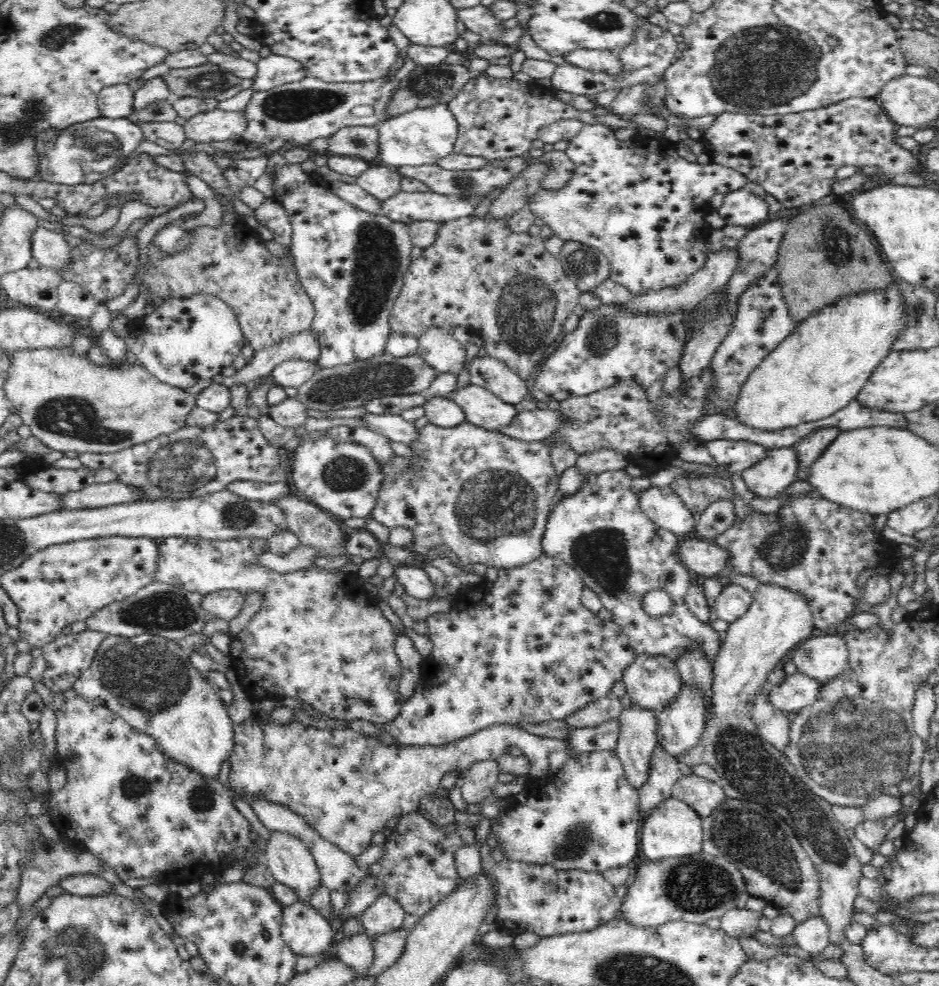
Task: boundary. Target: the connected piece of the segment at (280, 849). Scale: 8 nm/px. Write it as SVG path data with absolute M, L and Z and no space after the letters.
M275 831L271 834L263 856L263 863L268 867L275 882L284 884L290 888L290 891L294 892L296 900L308 902L311 896L323 885L320 869L309 847L288 833Z

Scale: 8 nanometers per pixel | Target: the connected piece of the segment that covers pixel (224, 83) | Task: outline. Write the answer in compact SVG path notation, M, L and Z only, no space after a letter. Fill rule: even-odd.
M208 63L190 68L169 69L161 76L172 97L197 96L216 98L224 90L240 83L240 79Z

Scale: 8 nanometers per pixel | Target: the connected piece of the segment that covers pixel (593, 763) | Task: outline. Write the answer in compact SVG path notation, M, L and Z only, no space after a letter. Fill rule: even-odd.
M614 749L606 750L579 750L575 752L574 756L570 756L562 768L558 768L558 772L549 775L546 778L538 778L532 775L527 776L525 783L525 792L518 792L515 796L510 798L500 799L497 806L500 810L500 816L496 818L496 822L490 822L490 830L488 834L492 834L492 838L497 840L500 845L500 852L502 852L503 860L510 862L522 862L533 865L546 866L550 865L557 871L567 871L576 869L579 871L602 873L609 868L626 866L636 858L636 844L638 843L638 830L640 826L640 811L638 805L638 792L636 789L630 787L630 783L626 780L622 763Z

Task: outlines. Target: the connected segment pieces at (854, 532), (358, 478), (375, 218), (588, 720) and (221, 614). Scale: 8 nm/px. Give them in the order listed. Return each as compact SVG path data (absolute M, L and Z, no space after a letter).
M818 491L788 495L786 500L776 508L776 512L758 512L751 510L746 516L734 514L734 520L714 536L715 541L732 553L732 566L738 573L753 575L760 582L775 582L806 594L815 620L815 628L822 631L837 631L848 618L851 618L865 608L863 588L866 580L858 580L862 572L869 568L873 576L883 575L878 572L892 564L904 560L898 554L900 544L886 540L885 531L876 534L876 514L860 512L848 507L830 502Z
M326 437L300 443L290 455L287 482L291 489L321 509L328 510L337 521L366 517L376 504L382 473L366 448L352 443L336 443Z
M286 163L267 169L274 171L270 174L273 198L282 204L291 223L289 248L294 266L314 305L315 316L311 328L318 336L321 348L317 364L332 368L382 354L391 331L389 317L411 264L413 241L409 226L379 213L361 210L336 194L324 190L320 184L314 182L312 174L304 172L301 164Z
M609 694L577 710L575 714L568 716L565 720L568 721L568 725L570 725L572 729L594 727L603 724L608 720L621 717L623 707L620 700L621 698Z
M218 590L208 592L200 598L200 607L206 613L207 618L222 618L222 620L232 620L244 602L244 595L235 590Z

